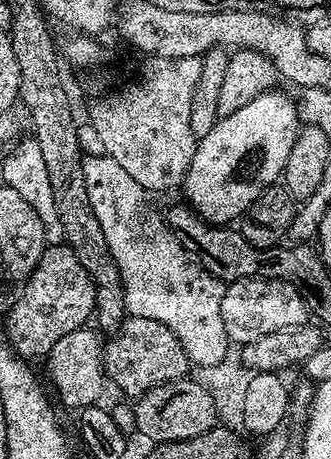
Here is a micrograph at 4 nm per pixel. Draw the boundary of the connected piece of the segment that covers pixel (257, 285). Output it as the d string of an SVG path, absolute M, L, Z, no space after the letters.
M237 279L228 284L223 293L223 329L227 329L230 344L240 345L255 341L255 337L267 337L278 329L302 327L310 322L309 306L295 285L284 283L278 279Z

